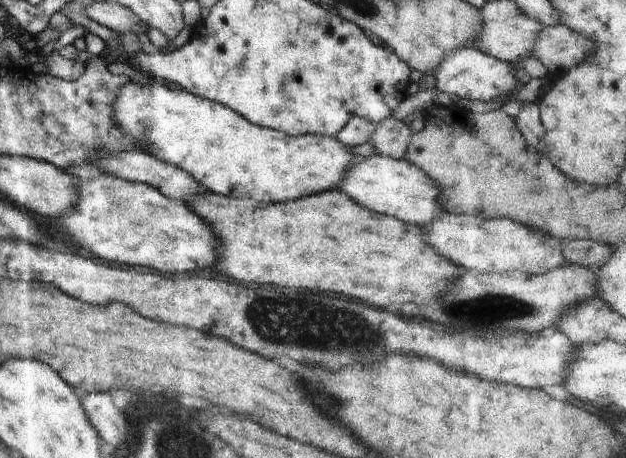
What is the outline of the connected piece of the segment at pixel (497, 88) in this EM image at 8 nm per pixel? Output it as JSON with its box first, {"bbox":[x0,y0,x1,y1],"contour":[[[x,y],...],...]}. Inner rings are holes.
{"bbox":[432,47,519,102],"contour":[[[459,47],[459,49],[449,51],[449,53],[445,55],[445,59],[439,63],[439,68],[432,76],[435,77],[437,91],[449,93],[449,95],[455,94],[469,101],[477,100],[483,102],[495,99],[496,97],[503,99],[509,97],[511,91],[515,91],[515,89],[519,87],[517,79],[515,79],[515,75],[513,75],[514,71],[515,69],[511,67],[509,63],[499,61],[499,59],[495,59],[495,57],[491,57],[487,55],[487,53],[483,53],[483,51],[479,51],[479,49],[473,47]]]}

